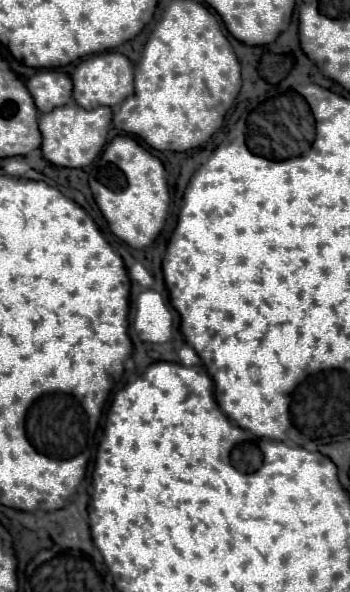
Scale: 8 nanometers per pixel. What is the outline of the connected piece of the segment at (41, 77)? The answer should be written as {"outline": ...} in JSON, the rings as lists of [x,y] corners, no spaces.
{"outline":[[[37,72],[27,80],[27,90],[39,112],[51,112],[71,102],[71,78],[63,72]]]}

